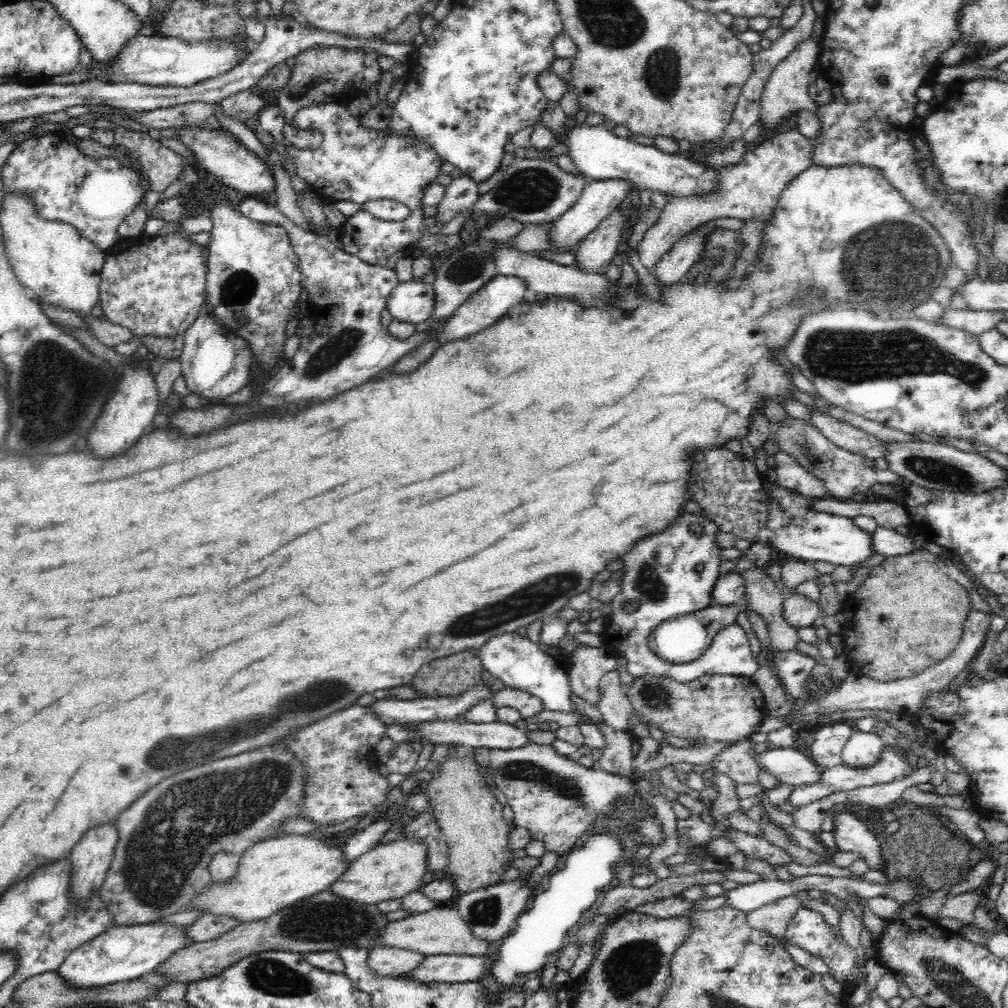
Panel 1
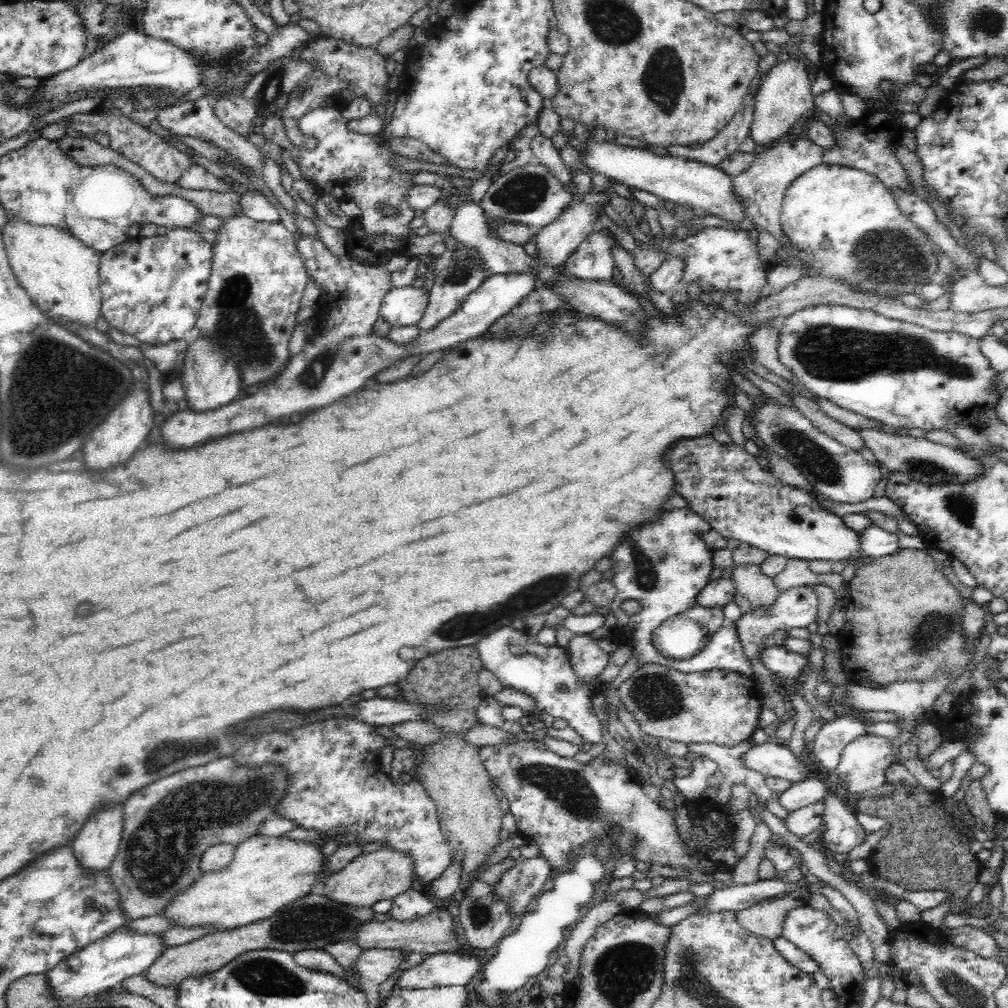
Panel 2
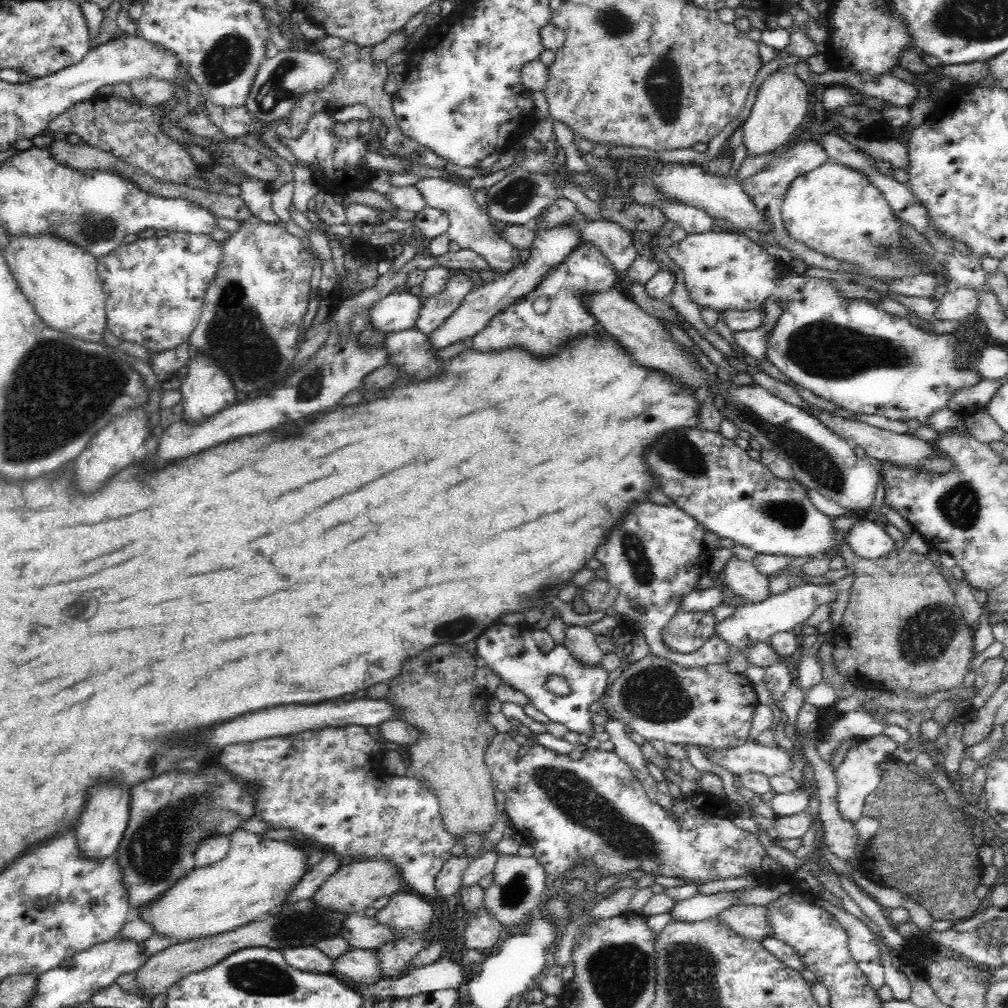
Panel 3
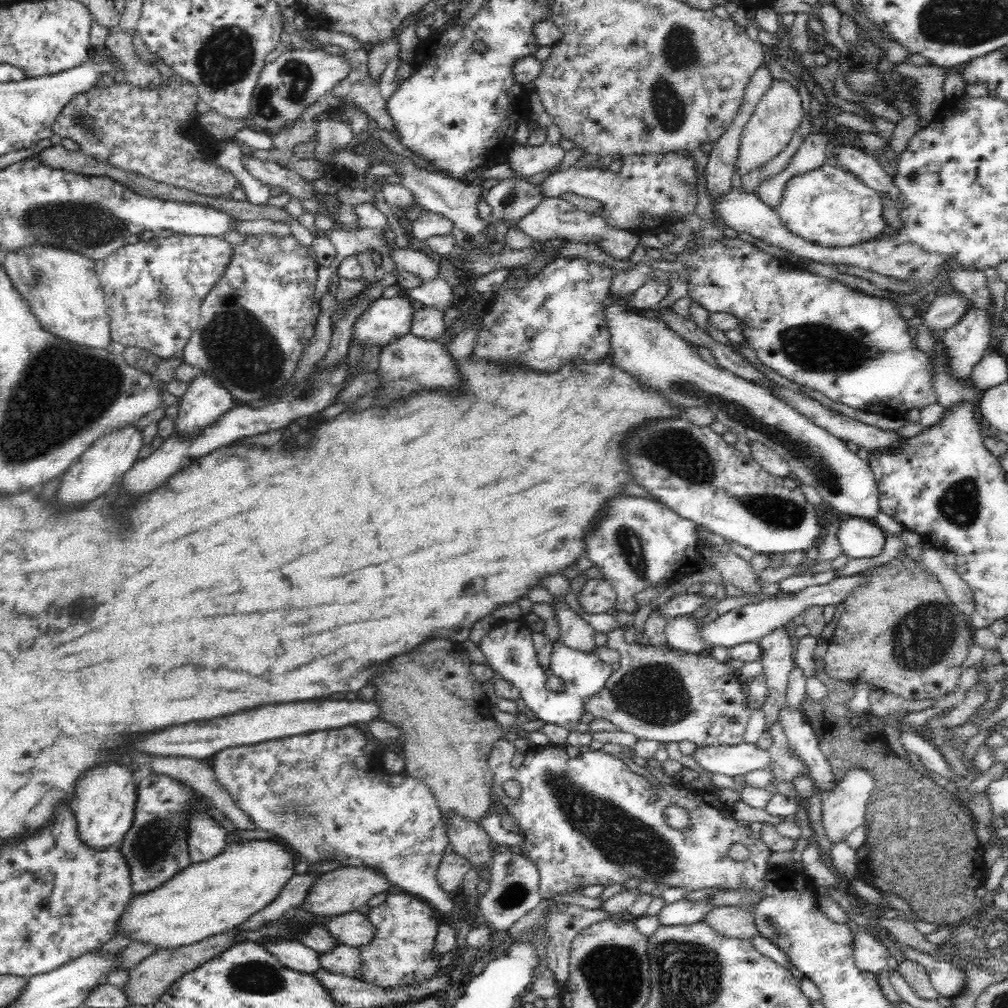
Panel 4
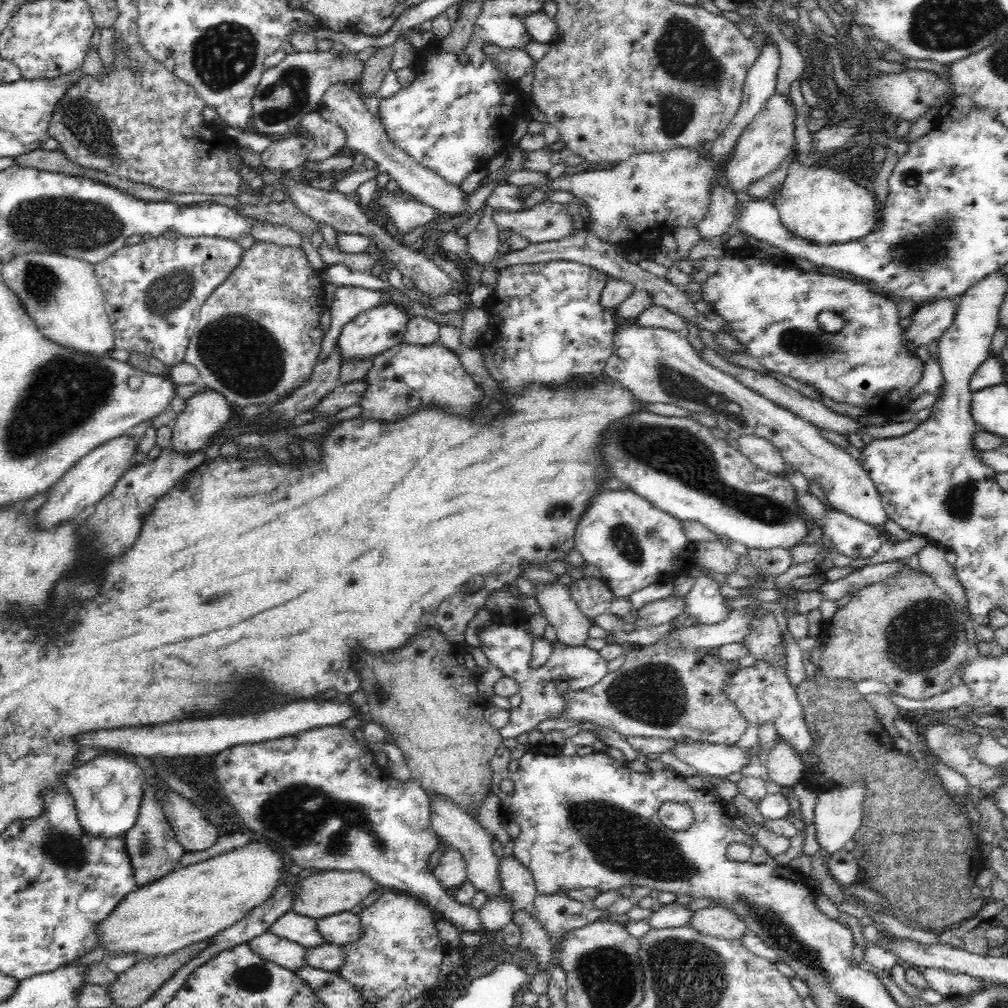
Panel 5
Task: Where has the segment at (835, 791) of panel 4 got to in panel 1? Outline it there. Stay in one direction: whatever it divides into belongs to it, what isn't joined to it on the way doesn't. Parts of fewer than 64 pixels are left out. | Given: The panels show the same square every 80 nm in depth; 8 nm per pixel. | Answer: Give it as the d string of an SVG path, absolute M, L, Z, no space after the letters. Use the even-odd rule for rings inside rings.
M854 731L842 749L841 764L850 769L873 767L885 748L878 733Z

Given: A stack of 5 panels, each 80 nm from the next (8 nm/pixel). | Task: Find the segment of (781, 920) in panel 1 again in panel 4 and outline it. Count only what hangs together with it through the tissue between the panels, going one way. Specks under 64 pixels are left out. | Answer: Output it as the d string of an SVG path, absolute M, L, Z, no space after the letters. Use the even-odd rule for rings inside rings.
M738 906L713 908L699 923L706 923L710 930L725 938L750 940L757 935L753 915Z

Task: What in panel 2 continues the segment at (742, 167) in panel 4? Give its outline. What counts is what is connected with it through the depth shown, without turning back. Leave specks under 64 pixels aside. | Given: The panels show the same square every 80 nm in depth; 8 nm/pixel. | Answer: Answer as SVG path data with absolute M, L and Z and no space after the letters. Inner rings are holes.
M792 57L783 63L777 63L766 74L757 95L754 98L752 122L748 128L748 136L753 140L758 151L766 147L773 147L778 140L788 134L788 130L804 116L808 110L814 107L814 99L811 90L809 74L804 71L802 62Z

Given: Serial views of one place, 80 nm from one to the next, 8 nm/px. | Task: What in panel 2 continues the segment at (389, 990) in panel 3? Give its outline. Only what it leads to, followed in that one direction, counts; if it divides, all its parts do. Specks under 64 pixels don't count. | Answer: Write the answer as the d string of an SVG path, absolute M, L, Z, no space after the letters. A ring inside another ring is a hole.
M437 953L426 959L420 965L405 970L396 982L396 987L404 991L426 990L434 987L465 986L468 980L478 972L480 962L464 953Z

